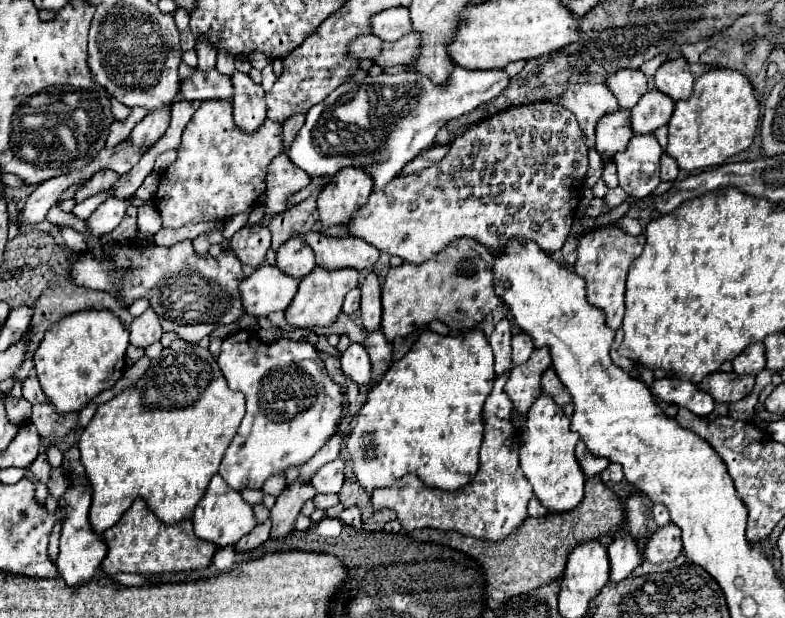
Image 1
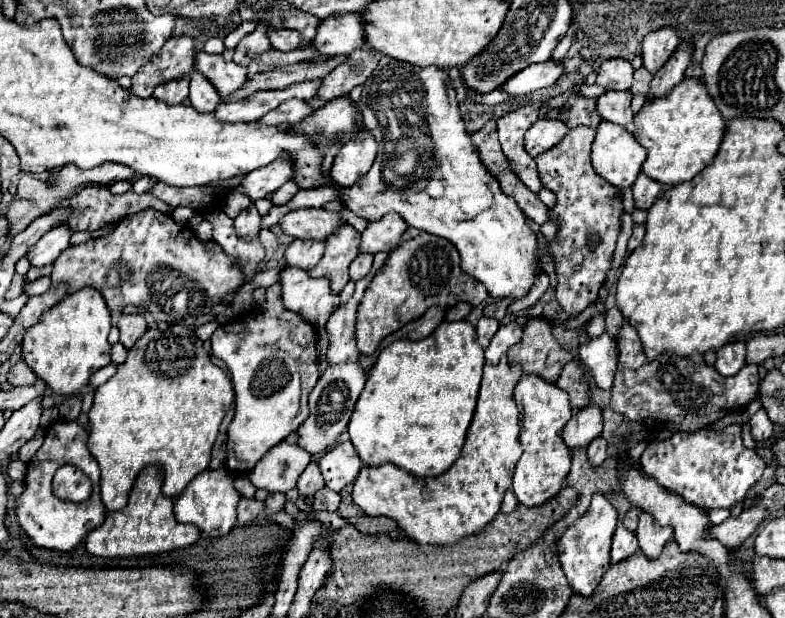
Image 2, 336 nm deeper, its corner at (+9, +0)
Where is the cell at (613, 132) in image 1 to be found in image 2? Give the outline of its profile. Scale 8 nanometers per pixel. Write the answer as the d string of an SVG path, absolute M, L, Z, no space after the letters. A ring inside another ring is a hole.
M607 91L597 99L597 111L601 119L617 125L629 125L633 119L631 91Z

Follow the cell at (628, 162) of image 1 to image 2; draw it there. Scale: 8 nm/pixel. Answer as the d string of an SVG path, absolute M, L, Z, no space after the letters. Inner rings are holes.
M601 121L597 127L597 135L593 139L593 151L591 151L591 163L597 175L601 175L607 183L619 187L619 189L627 189L635 183L637 175L641 173L641 165L647 157L647 151L637 143L637 139L621 125L609 123L609 121Z

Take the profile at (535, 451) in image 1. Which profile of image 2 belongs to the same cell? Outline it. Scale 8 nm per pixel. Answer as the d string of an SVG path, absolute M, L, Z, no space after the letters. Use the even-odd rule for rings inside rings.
M523 375L515 387L515 403L521 411L519 439L525 451L517 461L511 487L521 505L537 507L545 503L545 499L557 495L557 491L563 485L563 479L571 469L571 449L565 445L561 437L565 423L571 419L569 395L537 375Z

